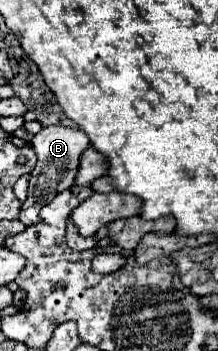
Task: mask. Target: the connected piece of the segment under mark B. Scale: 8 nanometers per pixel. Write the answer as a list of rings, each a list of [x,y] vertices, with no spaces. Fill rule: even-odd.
[[[46,126],[32,138],[30,144],[38,156],[38,162],[36,162],[36,168],[32,170],[28,198],[22,202],[22,208],[20,208],[20,220],[26,226],[38,222],[40,208],[44,204],[48,204],[58,192],[72,188],[80,154],[88,148],[90,140],[82,130],[72,130],[72,128],[62,128],[62,126]]]

